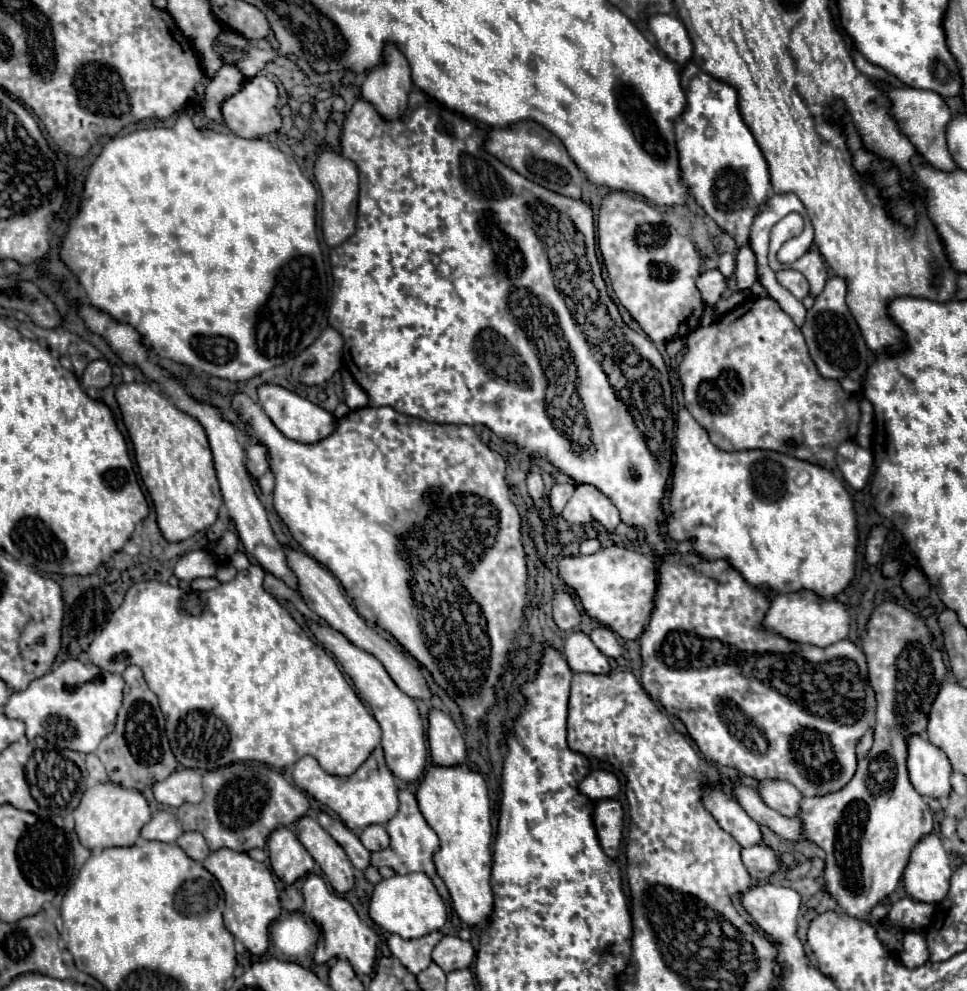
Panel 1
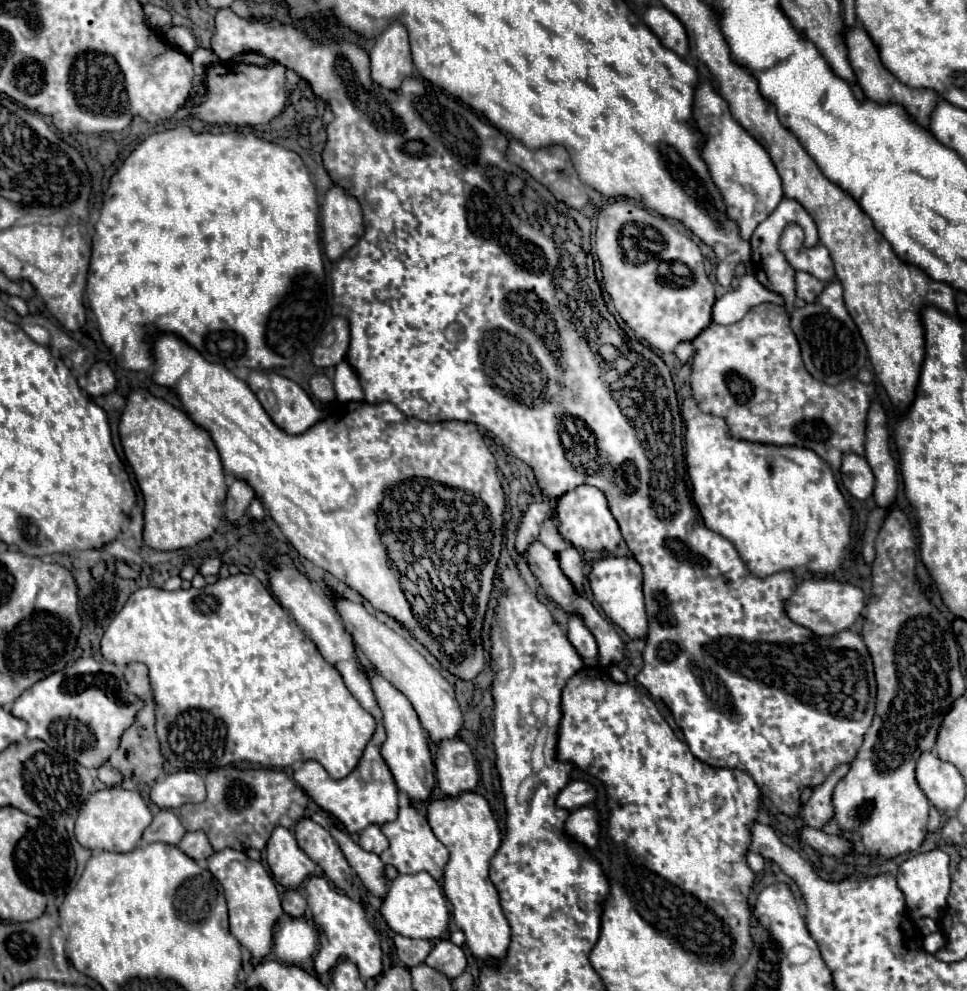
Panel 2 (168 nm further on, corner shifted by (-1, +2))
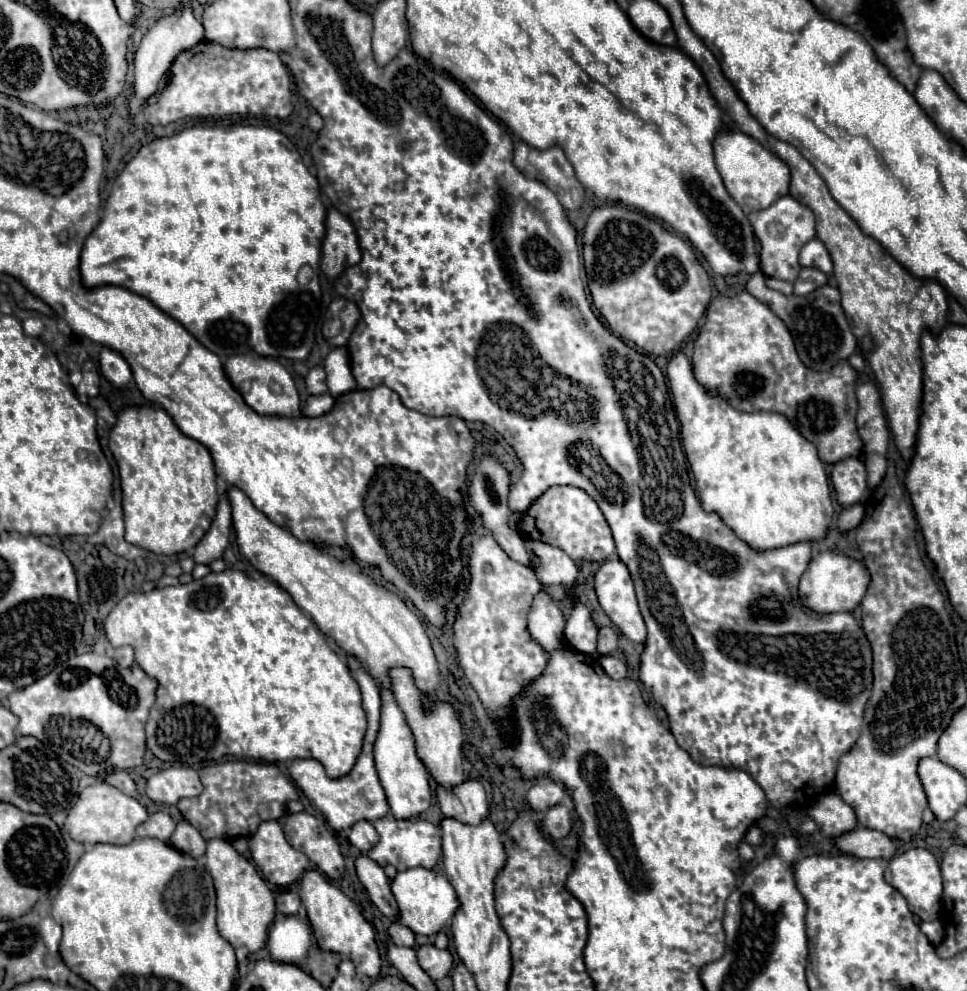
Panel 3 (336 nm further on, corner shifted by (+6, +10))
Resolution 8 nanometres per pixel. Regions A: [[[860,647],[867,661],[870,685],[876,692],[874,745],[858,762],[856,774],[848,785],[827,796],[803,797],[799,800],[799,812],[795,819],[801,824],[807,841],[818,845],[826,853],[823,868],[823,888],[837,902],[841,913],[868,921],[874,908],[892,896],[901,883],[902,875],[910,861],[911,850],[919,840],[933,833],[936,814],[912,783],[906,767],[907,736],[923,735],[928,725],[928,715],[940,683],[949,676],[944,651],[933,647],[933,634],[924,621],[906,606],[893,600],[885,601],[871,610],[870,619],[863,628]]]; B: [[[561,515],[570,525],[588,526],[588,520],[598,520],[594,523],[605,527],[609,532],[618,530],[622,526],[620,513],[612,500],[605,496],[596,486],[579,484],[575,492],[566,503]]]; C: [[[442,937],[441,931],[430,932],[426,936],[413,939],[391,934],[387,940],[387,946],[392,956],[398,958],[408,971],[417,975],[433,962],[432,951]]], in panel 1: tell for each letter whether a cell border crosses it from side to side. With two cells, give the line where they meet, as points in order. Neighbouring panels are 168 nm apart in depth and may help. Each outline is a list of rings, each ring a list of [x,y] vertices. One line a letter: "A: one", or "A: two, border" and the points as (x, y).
A: one
B: one
C: one

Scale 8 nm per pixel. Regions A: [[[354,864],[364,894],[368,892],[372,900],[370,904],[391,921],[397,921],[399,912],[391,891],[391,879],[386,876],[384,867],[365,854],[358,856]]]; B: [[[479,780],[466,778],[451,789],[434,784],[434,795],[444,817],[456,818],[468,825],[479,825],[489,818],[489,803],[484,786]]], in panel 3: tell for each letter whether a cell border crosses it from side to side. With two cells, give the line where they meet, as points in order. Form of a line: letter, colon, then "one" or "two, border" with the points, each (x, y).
A: one
B: one

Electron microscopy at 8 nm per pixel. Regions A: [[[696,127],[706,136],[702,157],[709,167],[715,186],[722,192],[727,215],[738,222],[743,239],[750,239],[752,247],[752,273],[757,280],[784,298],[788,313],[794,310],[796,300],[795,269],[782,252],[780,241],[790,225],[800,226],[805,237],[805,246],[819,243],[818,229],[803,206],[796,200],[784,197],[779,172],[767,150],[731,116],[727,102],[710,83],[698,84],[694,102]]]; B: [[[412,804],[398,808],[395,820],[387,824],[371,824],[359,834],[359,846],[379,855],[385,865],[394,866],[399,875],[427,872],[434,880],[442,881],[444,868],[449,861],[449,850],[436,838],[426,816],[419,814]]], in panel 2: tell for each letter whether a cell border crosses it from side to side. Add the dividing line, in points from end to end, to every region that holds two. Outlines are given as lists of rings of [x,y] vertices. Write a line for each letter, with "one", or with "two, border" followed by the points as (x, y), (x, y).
A: two, border (784, 197), (754, 228), (750, 239)
B: two, border (380, 825), (379, 827), (388, 845), (379, 855)

